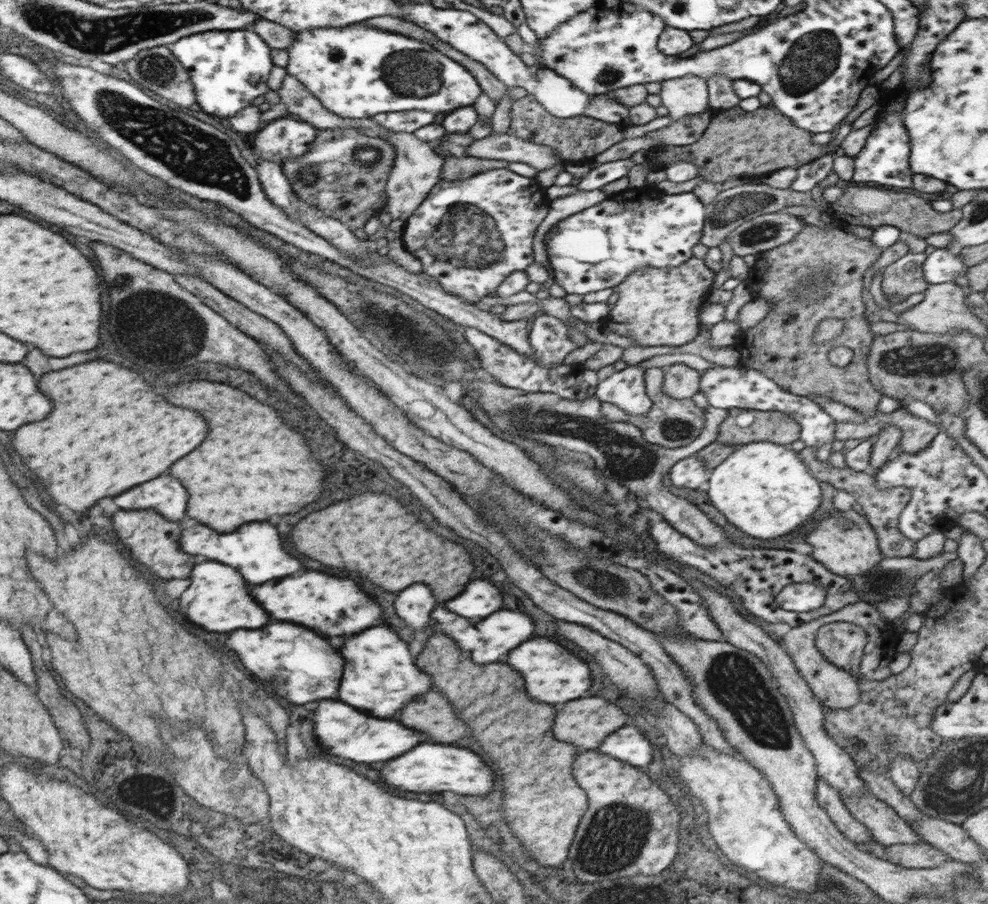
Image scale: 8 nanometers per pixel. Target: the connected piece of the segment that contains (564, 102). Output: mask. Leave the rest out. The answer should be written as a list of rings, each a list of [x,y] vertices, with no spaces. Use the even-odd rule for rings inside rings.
[[[400,4],[400,10],[404,10],[404,21],[414,22],[424,30],[430,30],[436,34],[436,38],[447,42],[452,46],[483,64],[502,84],[508,88],[518,86],[531,94],[551,115],[558,118],[572,118],[583,114],[589,107],[589,102],[594,95],[586,94],[576,88],[569,80],[556,74],[552,69],[541,65],[526,65],[504,43],[504,38],[499,37],[484,21],[464,10],[438,10],[432,4]]]

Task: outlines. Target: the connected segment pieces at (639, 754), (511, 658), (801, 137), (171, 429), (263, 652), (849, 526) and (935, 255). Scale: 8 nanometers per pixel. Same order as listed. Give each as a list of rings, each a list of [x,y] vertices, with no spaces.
[[[626,725],[610,733],[597,748],[614,759],[645,769],[653,760],[653,749],[643,735],[644,728]]]
[[[549,636],[530,638],[512,649],[503,659],[524,679],[528,697],[538,703],[557,705],[580,699],[592,686],[591,672],[584,661]]]
[[[735,106],[721,109],[715,117],[711,117],[710,124],[696,142],[685,146],[656,145],[646,154],[652,168],[665,168],[678,161],[691,162],[698,167],[702,180],[720,185],[731,178],[759,178],[780,169],[799,169],[827,154],[844,154],[832,141],[817,145],[812,138],[813,133],[798,128],[790,118],[772,106],[761,106],[753,112]]]
[[[96,360],[64,368],[60,372],[50,372],[40,378],[40,386],[44,386],[44,390],[52,394],[56,410],[52,410],[52,418],[28,424],[24,426],[24,430],[16,430],[12,446],[22,458],[22,462],[42,480],[44,488],[54,498],[54,502],[68,506],[74,512],[86,512],[100,498],[118,496],[124,490],[130,490],[132,486],[160,476],[176,460],[200,446],[200,442],[208,434],[208,426],[202,420],[202,416],[198,416],[192,410],[172,406],[162,396],[146,394],[146,382],[144,378],[140,378],[140,374],[128,368],[120,368],[112,362]]]
[[[274,622],[260,630],[236,630],[228,634],[224,644],[236,652],[247,670],[257,678],[271,680],[276,694],[294,705],[332,698],[338,690],[342,656],[324,638],[304,626]]]
[[[857,507],[840,512],[836,518],[824,518],[818,522],[818,526],[806,534],[806,542],[812,546],[812,558],[816,558],[830,572],[843,577],[867,573],[884,558],[875,530],[865,515],[858,513]]]
[[[936,249],[923,262],[923,278],[929,285],[956,282],[958,277],[967,275],[967,266],[962,256],[950,250]]]

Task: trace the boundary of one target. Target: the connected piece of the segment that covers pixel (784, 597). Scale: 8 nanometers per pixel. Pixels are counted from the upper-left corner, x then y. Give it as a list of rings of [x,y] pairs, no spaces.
[[[792,582],[783,587],[775,601],[790,612],[810,612],[823,605],[825,588],[811,582]]]

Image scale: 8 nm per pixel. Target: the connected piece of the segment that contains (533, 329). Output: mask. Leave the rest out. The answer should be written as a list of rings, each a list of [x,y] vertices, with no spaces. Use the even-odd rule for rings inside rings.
[[[539,313],[530,322],[528,335],[535,361],[544,367],[561,364],[570,352],[580,348],[567,334],[567,326],[556,316]]]

